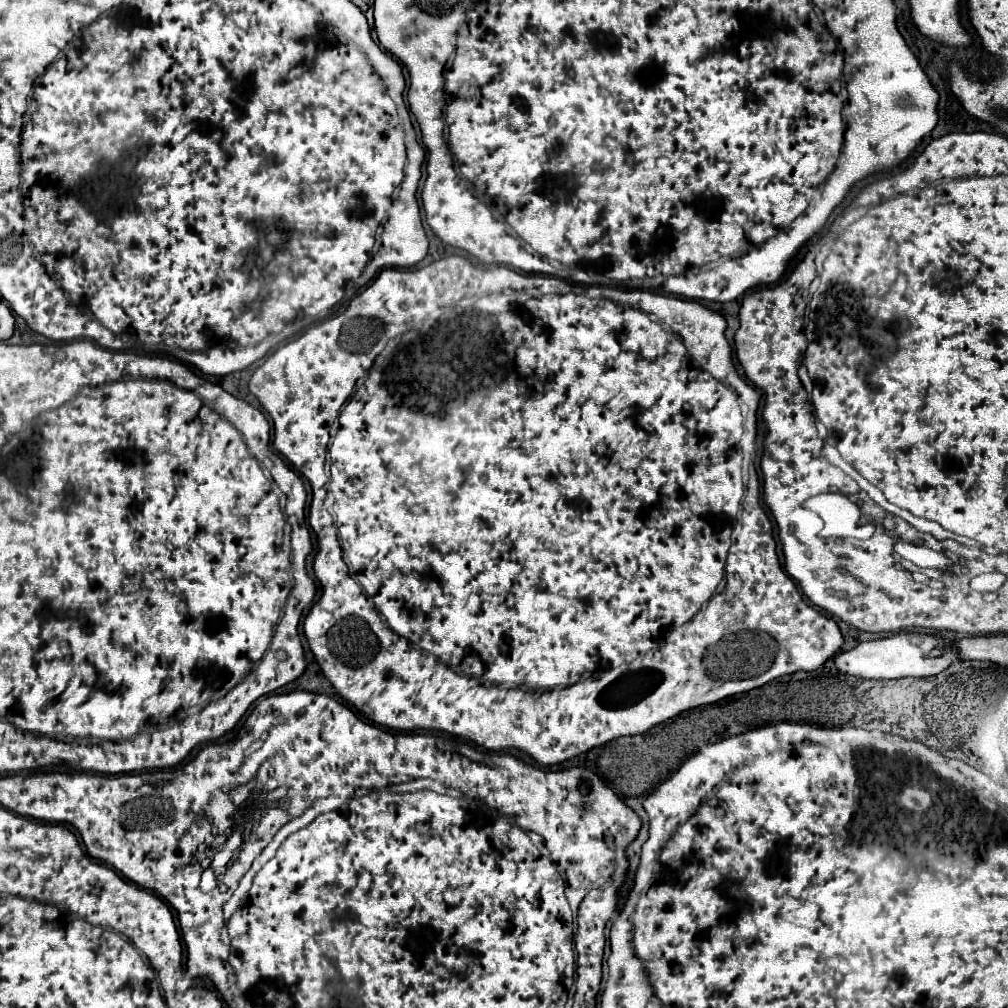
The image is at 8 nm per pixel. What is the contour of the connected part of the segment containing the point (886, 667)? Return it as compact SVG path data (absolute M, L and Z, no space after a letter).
M897 633L891 637L859 643L851 651L841 651L835 655L835 665L839 673L861 677L861 679L901 679L901 677L931 677L939 671L947 669L959 659L951 659L951 655L935 657L931 651L937 645L947 645L945 639L925 633Z

